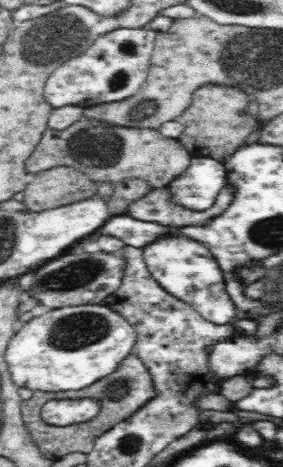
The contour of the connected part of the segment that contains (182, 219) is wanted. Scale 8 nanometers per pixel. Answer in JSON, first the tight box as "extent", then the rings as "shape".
{"extent":[126,182,235,228],"shape":[[[226,182],[224,189],[215,199],[214,205],[204,211],[184,209],[170,201],[168,188],[154,188],[138,201],[132,201],[126,209],[126,215],[140,221],[156,221],[171,228],[180,226],[203,226],[212,218],[218,217],[228,209],[235,197],[234,186]]]}

